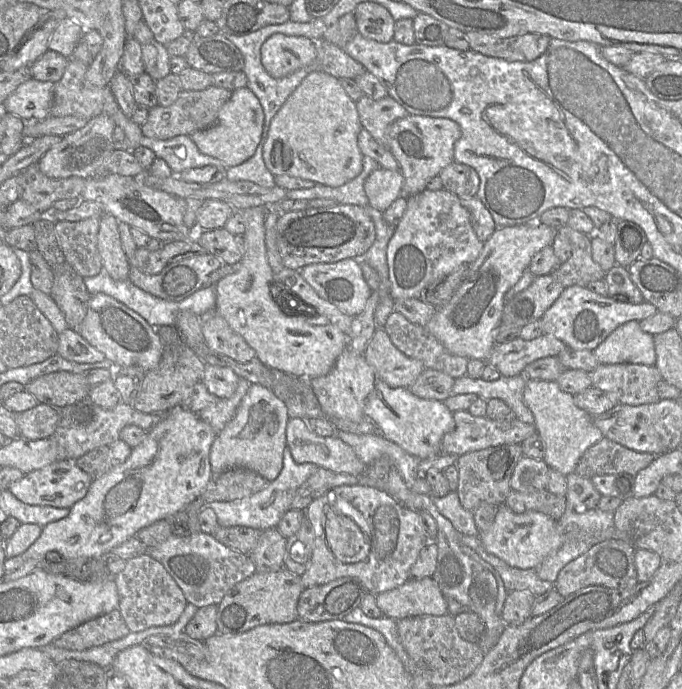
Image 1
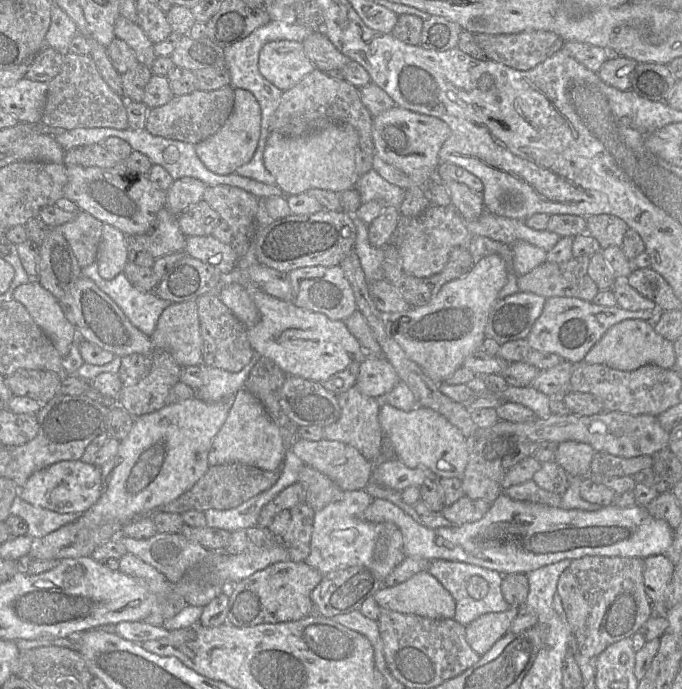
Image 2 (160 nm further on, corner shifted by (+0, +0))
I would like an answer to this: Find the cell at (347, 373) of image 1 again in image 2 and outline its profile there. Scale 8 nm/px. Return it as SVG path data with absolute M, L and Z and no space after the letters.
M355 385L336 396L341 408L341 416L337 422L323 427L323 438L331 441L340 441L355 447L364 458L372 463L383 459L383 432L378 419L379 400L363 395Z

